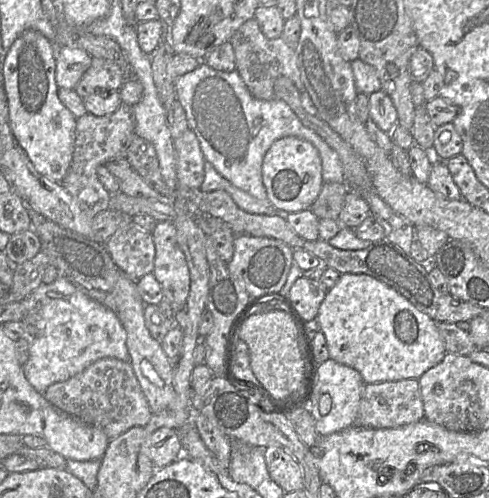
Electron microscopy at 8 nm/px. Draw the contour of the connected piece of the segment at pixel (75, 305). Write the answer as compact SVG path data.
M59 275L59 277L51 284L41 283L26 299L22 301L24 302L26 308L26 314L21 320L23 324L22 338L27 341L29 349L29 357L27 362L23 365L23 371L28 382L40 394L44 395L44 392L51 384L68 380L69 378L82 372L86 367L98 359L116 358L131 363L131 357L126 345L127 333L116 313L107 306L91 299L81 288L70 281L66 276Z

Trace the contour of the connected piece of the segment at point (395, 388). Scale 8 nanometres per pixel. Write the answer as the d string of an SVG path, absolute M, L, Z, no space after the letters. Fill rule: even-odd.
M418 379L365 384L356 415L356 424L370 428L396 428L424 418Z

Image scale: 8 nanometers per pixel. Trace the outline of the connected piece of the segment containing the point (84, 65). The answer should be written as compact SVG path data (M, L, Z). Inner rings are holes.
M75 46L56 47L55 80L59 88L75 90L83 74L90 67L92 56Z

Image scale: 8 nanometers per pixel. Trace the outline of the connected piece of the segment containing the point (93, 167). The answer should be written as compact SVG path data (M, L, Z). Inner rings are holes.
M122 103L115 113L104 116L94 116L91 113L77 118L75 145L69 170L62 181L63 187L81 204L87 208L90 215L98 215L109 209L111 194L97 176L98 166L116 158L124 158L135 129L135 119L132 106Z

